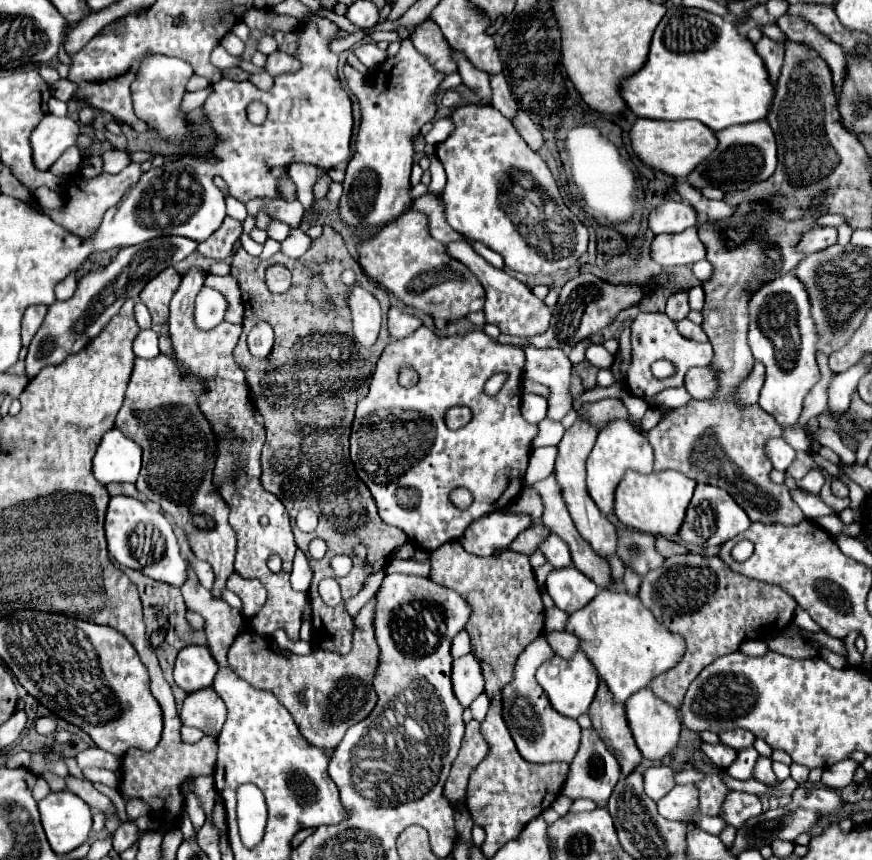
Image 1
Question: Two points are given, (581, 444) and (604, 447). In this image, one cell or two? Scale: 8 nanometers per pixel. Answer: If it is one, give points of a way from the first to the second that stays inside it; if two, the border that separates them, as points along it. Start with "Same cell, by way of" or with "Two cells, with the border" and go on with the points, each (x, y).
Two cells, with the border (600, 427), (595, 445), (586, 461), (586, 487), (589, 496), (597, 505), (597, 508), (607, 516)

